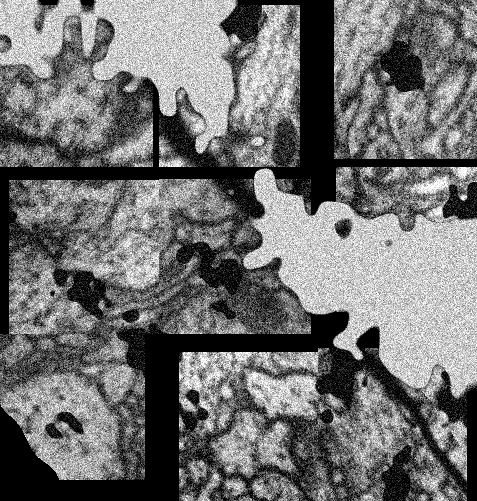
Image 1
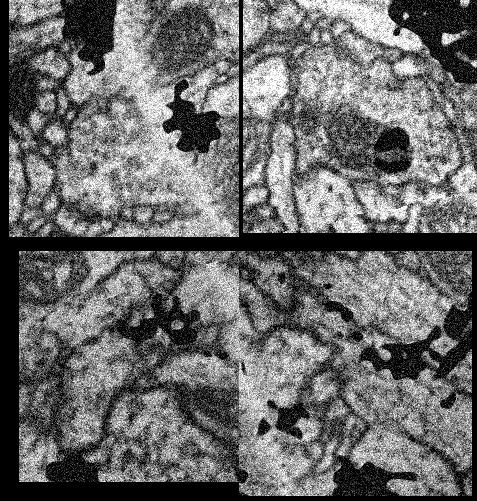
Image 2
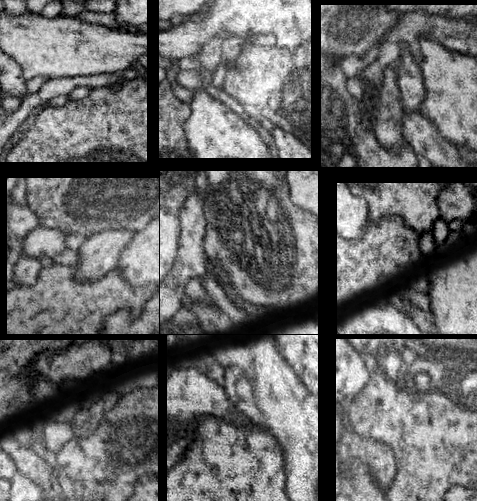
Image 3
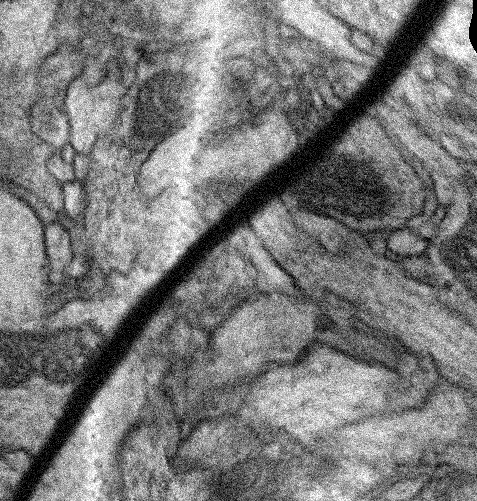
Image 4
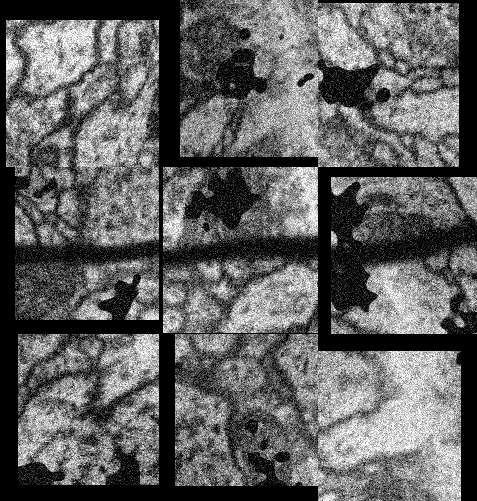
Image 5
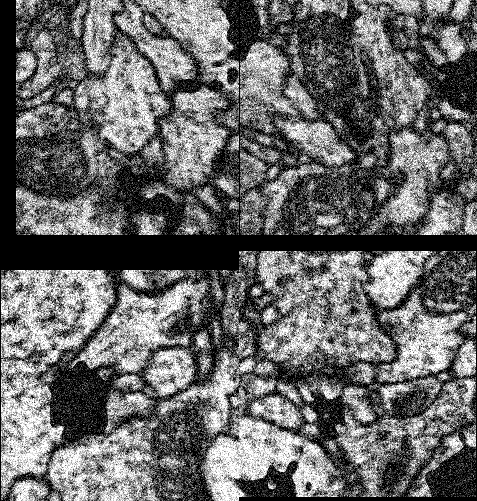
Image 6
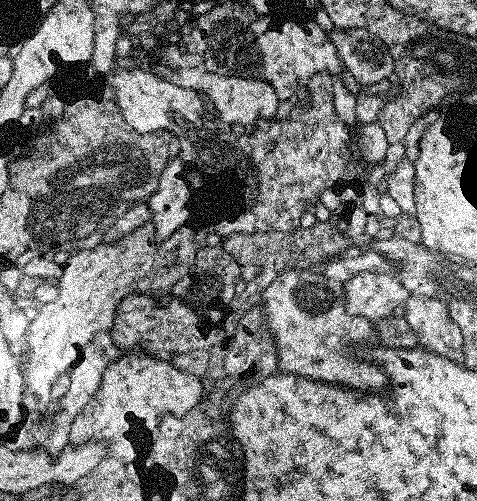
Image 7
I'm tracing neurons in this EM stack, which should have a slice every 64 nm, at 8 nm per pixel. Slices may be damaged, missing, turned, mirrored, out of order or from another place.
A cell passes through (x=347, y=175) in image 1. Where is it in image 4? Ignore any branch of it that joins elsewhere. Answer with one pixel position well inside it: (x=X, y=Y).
(x=272, y=226)

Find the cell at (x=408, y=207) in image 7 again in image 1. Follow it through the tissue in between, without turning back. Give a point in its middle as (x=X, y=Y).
(x=116, y=378)

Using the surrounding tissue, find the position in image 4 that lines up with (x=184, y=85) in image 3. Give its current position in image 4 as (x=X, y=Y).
(x=292, y=109)

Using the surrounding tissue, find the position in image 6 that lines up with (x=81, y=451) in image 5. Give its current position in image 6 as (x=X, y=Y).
(x=18, y=388)

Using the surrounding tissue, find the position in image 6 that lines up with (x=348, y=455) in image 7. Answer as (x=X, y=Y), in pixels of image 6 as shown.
(x=31, y=329)

